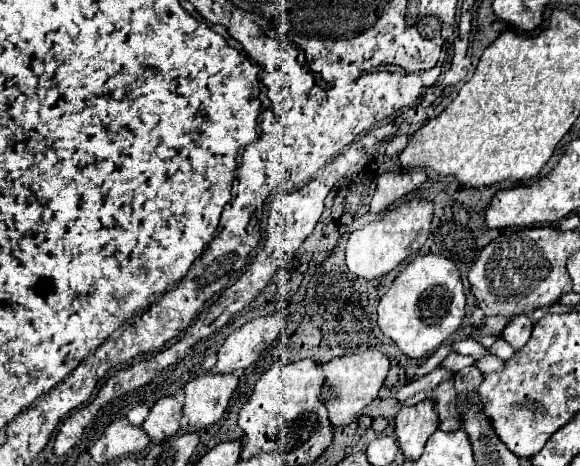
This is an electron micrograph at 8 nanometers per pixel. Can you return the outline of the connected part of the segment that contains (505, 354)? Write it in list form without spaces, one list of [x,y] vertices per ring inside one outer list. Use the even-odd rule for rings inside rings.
[[[505,340],[497,341],[489,348],[489,351],[502,360],[507,360],[515,352],[515,350]]]

